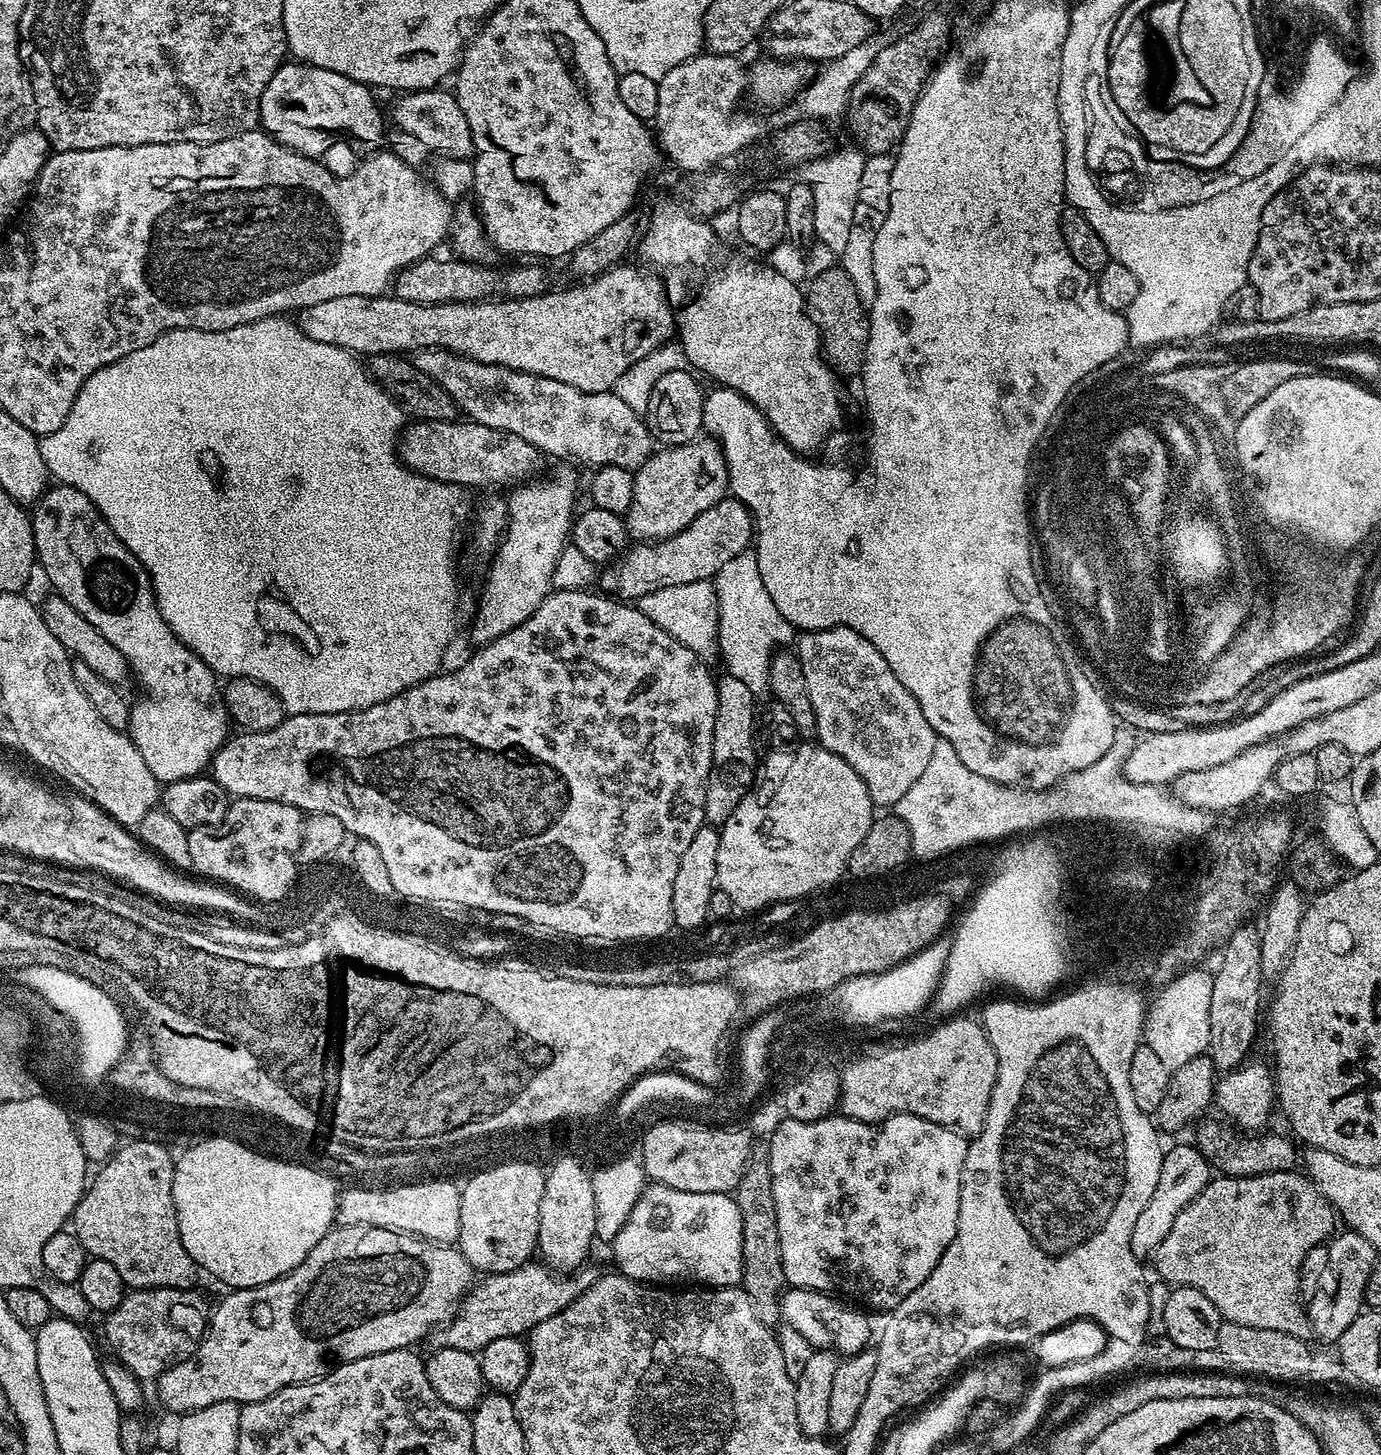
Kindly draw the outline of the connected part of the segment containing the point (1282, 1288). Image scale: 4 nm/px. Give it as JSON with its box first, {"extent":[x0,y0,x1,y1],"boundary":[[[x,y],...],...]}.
{"extent":[1154,1171,1338,1341],"boundary":[[[1299,1171],[1263,1172],[1257,1176],[1225,1176],[1220,1174],[1205,1186],[1202,1194],[1198,1194],[1198,1198],[1194,1198],[1194,1202],[1190,1202],[1190,1206],[1186,1206],[1186,1210],[1182,1210],[1182,1214],[1178,1214],[1178,1218],[1174,1218],[1174,1226],[1170,1226],[1170,1234],[1166,1234],[1166,1238],[1162,1238],[1162,1246],[1158,1246],[1155,1250],[1154,1261],[1156,1260],[1157,1272],[1155,1275],[1172,1286],[1184,1285],[1201,1291],[1229,1324],[1258,1326],[1258,1330],[1290,1334],[1297,1336],[1302,1341],[1307,1341],[1313,1335],[1313,1330],[1311,1322],[1308,1321],[1305,1301],[1300,1294],[1300,1267],[1306,1254],[1310,1254],[1310,1250],[1314,1250],[1314,1246],[1325,1243],[1337,1231],[1336,1224],[1338,1225],[1336,1209],[1317,1190],[1315,1182],[1309,1180],[1307,1175],[1301,1174]]]}

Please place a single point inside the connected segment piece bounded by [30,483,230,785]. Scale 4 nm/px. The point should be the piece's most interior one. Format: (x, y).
(181, 722)

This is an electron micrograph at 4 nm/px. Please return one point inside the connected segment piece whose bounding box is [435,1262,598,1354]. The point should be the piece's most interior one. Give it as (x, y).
(505, 1304)

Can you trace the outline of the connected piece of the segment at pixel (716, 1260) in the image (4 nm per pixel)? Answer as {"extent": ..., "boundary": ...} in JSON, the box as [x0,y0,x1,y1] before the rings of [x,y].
{"extent":[610,1183,742,1288],"boundary":[[[649,1183],[610,1249],[620,1267],[619,1275],[632,1280],[648,1276],[644,1282],[648,1286],[698,1282],[706,1288],[726,1288],[737,1287],[742,1281],[742,1218],[729,1193],[697,1194]]]}

